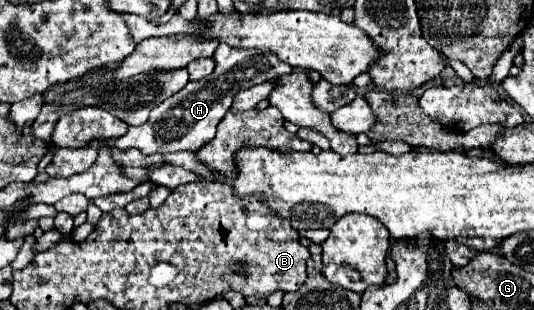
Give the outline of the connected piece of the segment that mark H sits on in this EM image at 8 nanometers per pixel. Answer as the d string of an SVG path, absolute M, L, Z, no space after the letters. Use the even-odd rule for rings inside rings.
M221 43L213 59L217 61L217 65L207 79L189 81L179 93L171 95L171 99L165 99L159 107L155 107L147 123L139 127L129 127L125 135L107 139L107 143L119 149L135 147L141 149L143 153L159 153L159 151L165 153L165 151L183 151L183 149L197 151L215 137L217 123L231 109L235 93L265 83L267 79L291 73L291 67L287 67L287 63L283 63L277 55L259 49L237 49Z

